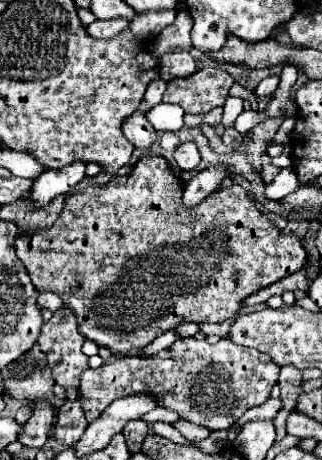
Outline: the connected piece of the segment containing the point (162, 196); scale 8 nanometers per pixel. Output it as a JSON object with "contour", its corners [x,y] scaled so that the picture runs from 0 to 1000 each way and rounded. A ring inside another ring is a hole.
{"contour":[[[447,339],[416,357],[398,387],[391,383],[379,383],[379,387],[360,383],[329,404],[280,404],[261,417],[211,426],[174,487],[161,487],[155,500],[143,496],[143,500],[118,500],[118,504],[99,504],[99,509],[56,513],[50,517],[56,565],[81,578],[81,591],[87,591],[99,617],[112,622],[118,635],[168,635],[199,652],[199,661],[236,687],[242,717],[261,735],[298,743],[304,752],[329,752],[348,765],[373,765],[373,770],[435,765],[484,730],[497,730],[503,722],[534,717],[534,713],[547,713],[553,704],[571,704],[571,700],[609,700],[609,704],[621,704],[621,700],[696,700],[745,674],[752,652],[770,639],[783,639],[807,626],[826,626],[826,622],[839,622],[839,617],[925,591],[944,578],[950,548],[938,539],[938,526],[913,509],[876,509],[863,496],[851,496],[832,483],[832,474],[814,461],[795,457],[789,439],[770,430],[770,422],[758,417],[752,404],[720,400],[708,409],[689,409],[683,417],[652,422],[646,435],[634,435],[609,452],[565,452],[559,430],[565,430],[562,391],[543,380],[522,352],[503,339]]]}

